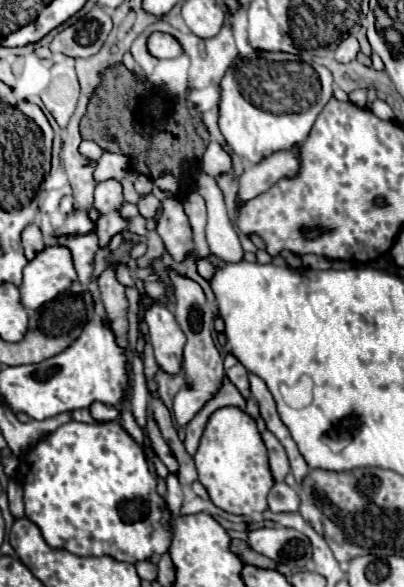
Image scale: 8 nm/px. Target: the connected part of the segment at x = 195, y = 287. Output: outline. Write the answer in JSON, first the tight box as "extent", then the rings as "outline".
{"extent":[166,268,226,426],"outline":[[[166,268],[172,286],[174,286],[174,298],[176,298],[176,308],[174,308],[174,318],[182,332],[186,334],[186,346],[184,346],[184,372],[186,372],[186,384],[184,388],[176,394],[174,398],[174,416],[180,426],[186,426],[202,408],[206,402],[210,402],[218,390],[222,388],[222,380],[226,378],[224,372],[224,358],[220,350],[214,344],[212,332],[214,332],[214,318],[218,316],[216,310],[206,308],[206,296],[204,290],[200,288],[198,282],[192,278],[180,274],[174,268]]]}

